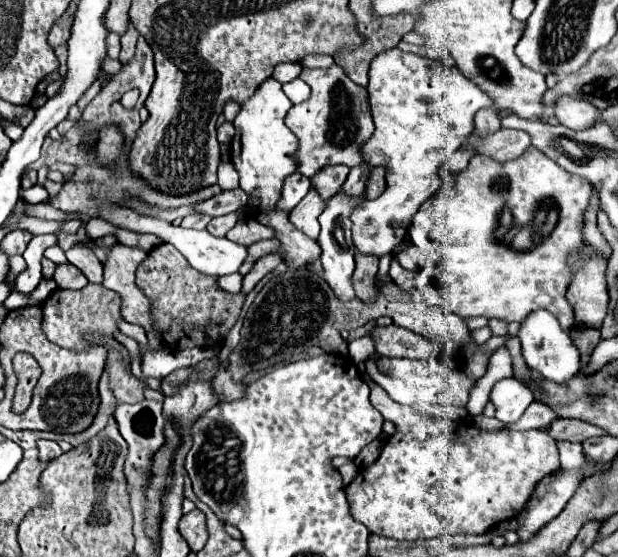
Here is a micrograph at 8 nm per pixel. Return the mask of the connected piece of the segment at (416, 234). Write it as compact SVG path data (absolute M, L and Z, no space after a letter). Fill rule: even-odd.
M529 147L529 151L509 163L497 163L493 159L485 159L485 155L473 155L467 169L457 175L455 187L443 185L439 191L435 191L407 229L411 243L421 249L421 262L417 261L417 267L411 271L419 272L419 281L413 293L419 293L429 307L437 307L445 315L457 315L463 321L469 317L483 316L487 319L503 319L507 323L521 323L525 315L541 309L541 295L547 295L551 299L551 307L555 309L553 313L557 313L557 321L565 331L569 331L575 325L575 313L565 299L565 291L571 279L571 271L567 269L565 259L569 251L577 247L581 249L583 257L589 255L589 247L585 247L581 239L581 219L585 205L589 205L589 195L591 183L587 179L567 173L549 157L541 155L541 151L535 147ZM503 207L511 211L513 223L531 223L541 207L541 241L527 251L517 251L497 243L493 231L499 225L499 213ZM549 211L551 217L555 217L551 231L543 229L547 225Z

